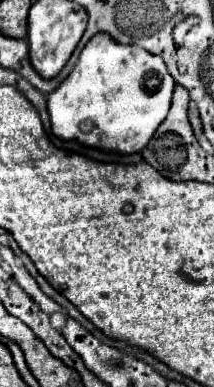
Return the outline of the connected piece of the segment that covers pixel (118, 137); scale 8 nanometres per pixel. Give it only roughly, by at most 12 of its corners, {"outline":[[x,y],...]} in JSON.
{"outline":[[95,34],[47,96],[63,140],[133,154],[167,116],[163,58]]}

